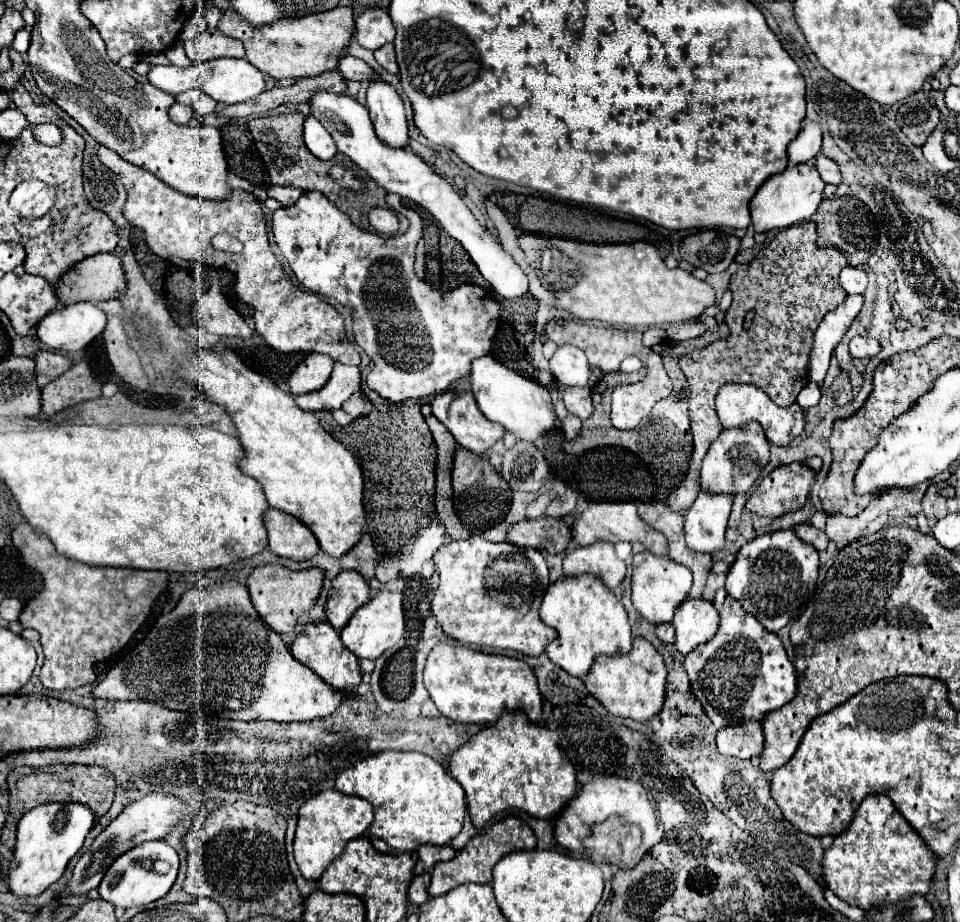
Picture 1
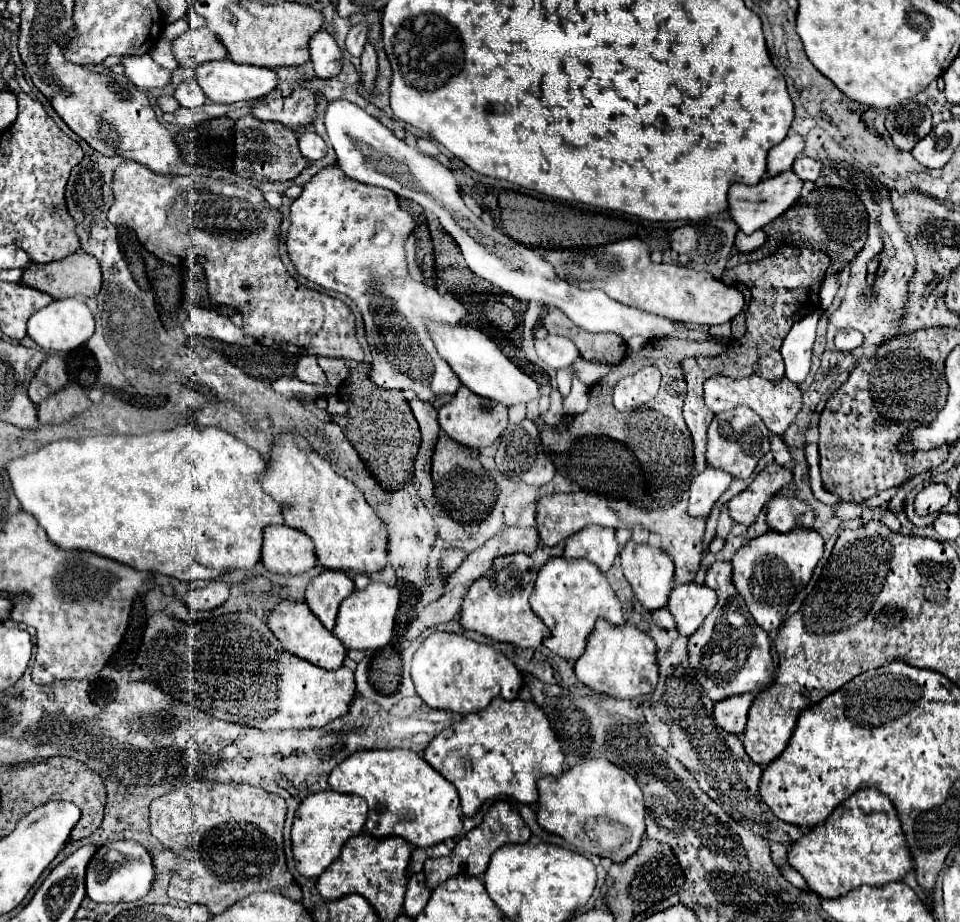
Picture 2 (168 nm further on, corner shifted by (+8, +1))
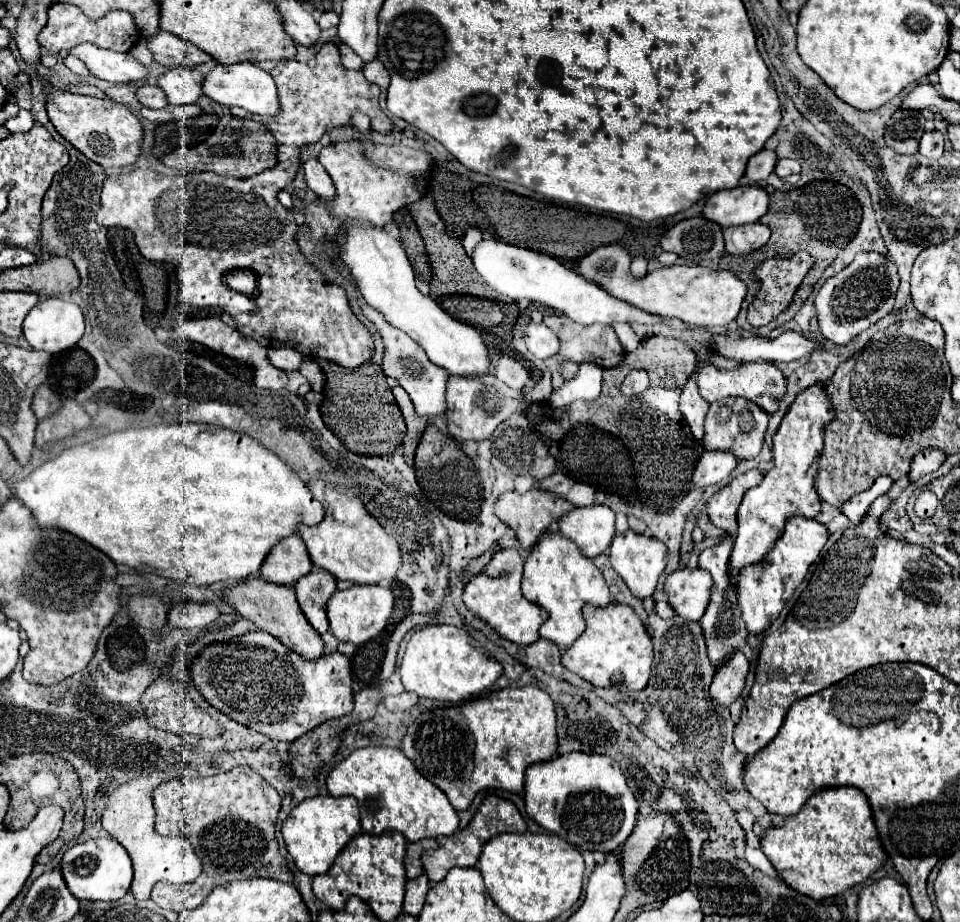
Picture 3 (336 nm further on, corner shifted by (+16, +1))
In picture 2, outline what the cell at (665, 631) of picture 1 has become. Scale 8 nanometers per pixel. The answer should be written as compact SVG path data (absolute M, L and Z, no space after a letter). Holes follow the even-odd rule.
M664 607L658 609L658 611L654 611L654 613L652 613L652 619L654 619L654 623L656 623L660 629L666 629L666 631L670 631L670 629L676 627L672 615L670 615L668 609L664 609Z

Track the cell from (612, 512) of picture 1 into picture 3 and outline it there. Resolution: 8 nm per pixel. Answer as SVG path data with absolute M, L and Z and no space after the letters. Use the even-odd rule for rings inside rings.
M532 489L532 491L522 493L522 495L516 493L516 491L506 491L506 493L502 493L502 495L496 499L496 503L494 503L494 513L496 513L496 517L498 517L502 523L506 523L510 529L516 531L516 537L518 537L522 549L526 549L526 551L530 551L530 549L536 545L538 537L550 527L552 521L560 519L564 513L568 513L568 511L572 511L572 509L574 509L572 503L568 503L566 499L562 499L562 497L556 495L556 493L542 491L542 489Z

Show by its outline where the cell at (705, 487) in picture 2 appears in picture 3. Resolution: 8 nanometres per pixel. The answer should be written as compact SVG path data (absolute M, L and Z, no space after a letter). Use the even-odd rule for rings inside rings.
M704 451L696 465L692 481L698 487L720 483L736 469L736 465L738 465L738 459L736 455L732 455L732 451Z

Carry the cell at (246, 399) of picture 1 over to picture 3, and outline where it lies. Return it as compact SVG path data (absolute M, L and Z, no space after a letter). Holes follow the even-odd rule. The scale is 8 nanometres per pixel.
M310 481L308 487L326 509L322 523L316 527L302 525L298 529L312 563L332 573L336 579L352 581L354 585L390 585L402 567L398 541L366 511L364 503L352 489L336 485L328 487L324 481Z

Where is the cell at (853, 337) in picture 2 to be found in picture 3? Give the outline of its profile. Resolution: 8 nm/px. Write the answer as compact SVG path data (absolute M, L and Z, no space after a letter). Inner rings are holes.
M862 251L860 255L856 255L854 261L832 275L816 295L814 307L822 337L834 345L846 345L856 335L876 325L882 317L894 311L898 285L898 267L888 255L876 251Z

